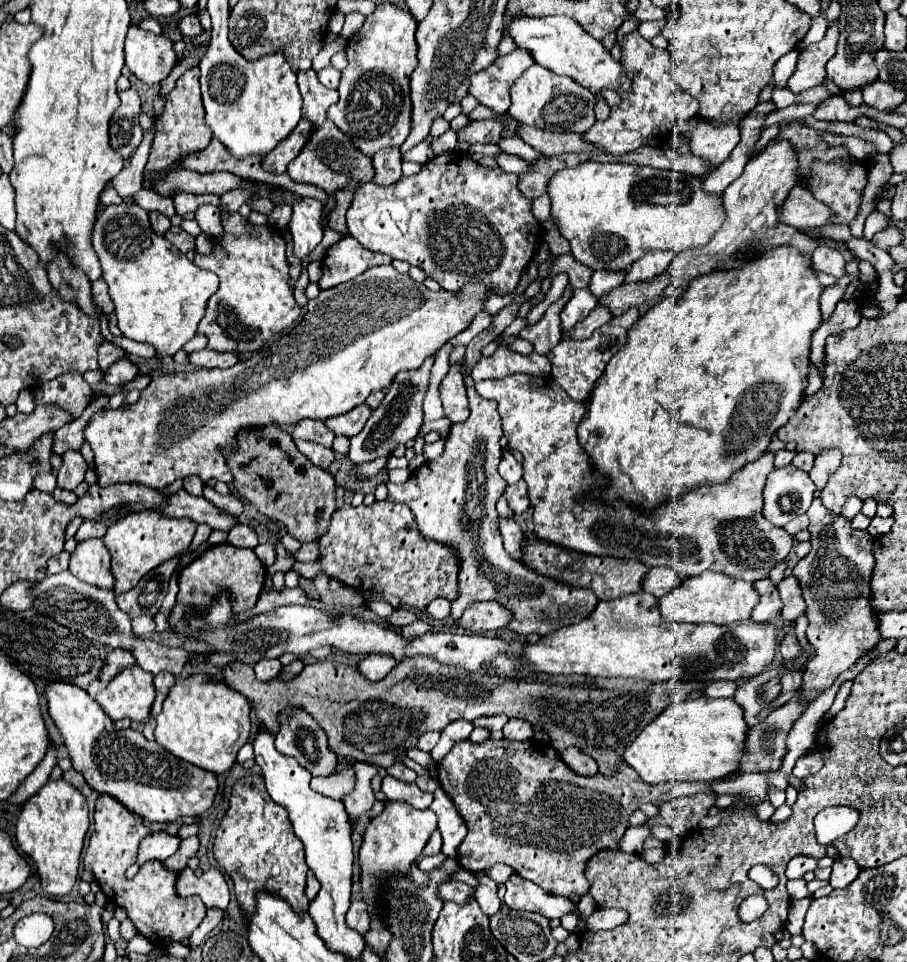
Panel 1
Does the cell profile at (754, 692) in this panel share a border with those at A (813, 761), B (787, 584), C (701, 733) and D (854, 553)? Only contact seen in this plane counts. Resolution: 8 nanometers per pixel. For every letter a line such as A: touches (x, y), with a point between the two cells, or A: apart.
A: apart
B: apart
C: touches (743, 711)
D: touches (801, 681)

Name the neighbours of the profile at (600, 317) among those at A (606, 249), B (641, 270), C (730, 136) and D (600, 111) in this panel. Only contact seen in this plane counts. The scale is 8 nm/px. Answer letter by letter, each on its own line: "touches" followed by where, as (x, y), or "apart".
A: apart
B: apart
C: apart
D: apart

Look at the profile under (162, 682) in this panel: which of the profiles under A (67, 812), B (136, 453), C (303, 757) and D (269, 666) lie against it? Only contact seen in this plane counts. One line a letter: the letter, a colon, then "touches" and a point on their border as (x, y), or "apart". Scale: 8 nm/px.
A: apart
B: apart
C: apart
D: apart

